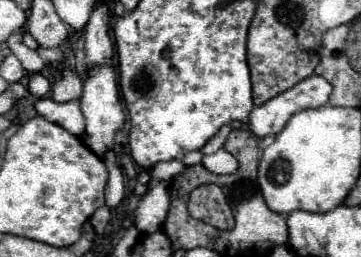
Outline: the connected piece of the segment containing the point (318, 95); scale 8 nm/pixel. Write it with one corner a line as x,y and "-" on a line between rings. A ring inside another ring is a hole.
310,75
302,79
300,83
296,83
292,89
252,109
250,131
258,137
276,135
282,131
282,127
294,113
302,109
326,105
330,93
332,93
332,85
324,77

